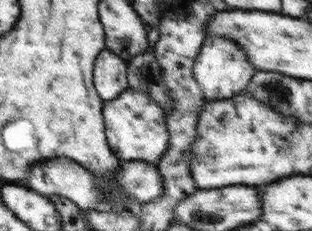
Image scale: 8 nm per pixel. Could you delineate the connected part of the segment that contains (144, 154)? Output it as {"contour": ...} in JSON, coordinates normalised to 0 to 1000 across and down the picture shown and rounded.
{"contour":[[[410,381],[381,424],[340,437],[333,489],[346,532],[346,597],[362,654],[401,697],[452,697],[506,710],[542,641],[542,563],[526,468],[471,398]]]}

